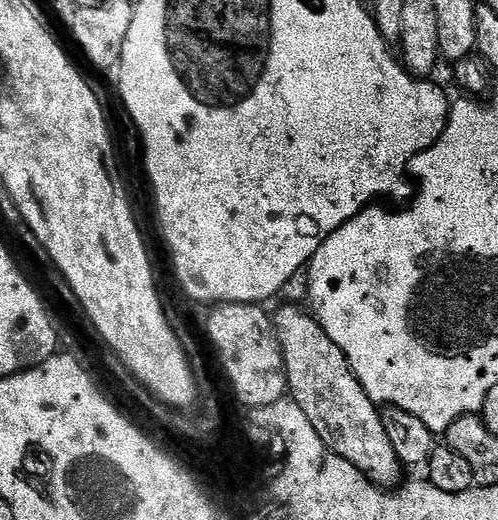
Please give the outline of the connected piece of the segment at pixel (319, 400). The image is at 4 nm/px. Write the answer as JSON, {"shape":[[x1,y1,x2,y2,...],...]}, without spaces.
{"shape":[[286,304,272,316,282,342,282,357,286,359,289,395,324,433,330,451,351,461,359,456,362,460,358,459,356,465,368,479,383,489,393,489,402,476,404,465,388,438,387,421,383,413,382,416,378,413,381,412,379,405,372,403,364,386,360,386,340,346,328,338,318,321,303,308]]}

